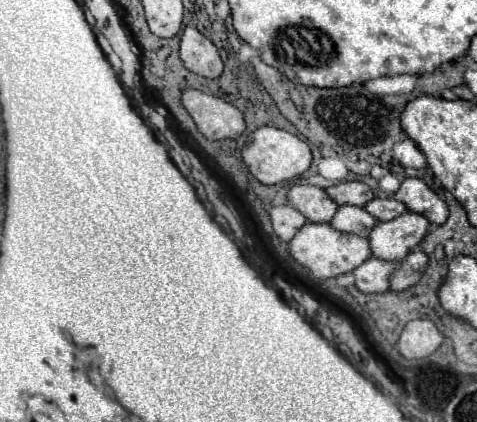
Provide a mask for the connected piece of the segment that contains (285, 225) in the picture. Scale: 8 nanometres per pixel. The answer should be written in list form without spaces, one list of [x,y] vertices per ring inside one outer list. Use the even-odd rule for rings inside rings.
[[[280,205],[280,207],[272,207],[270,209],[270,217],[272,217],[272,227],[274,233],[282,239],[282,241],[290,241],[306,223],[308,219],[292,209],[292,205]]]

